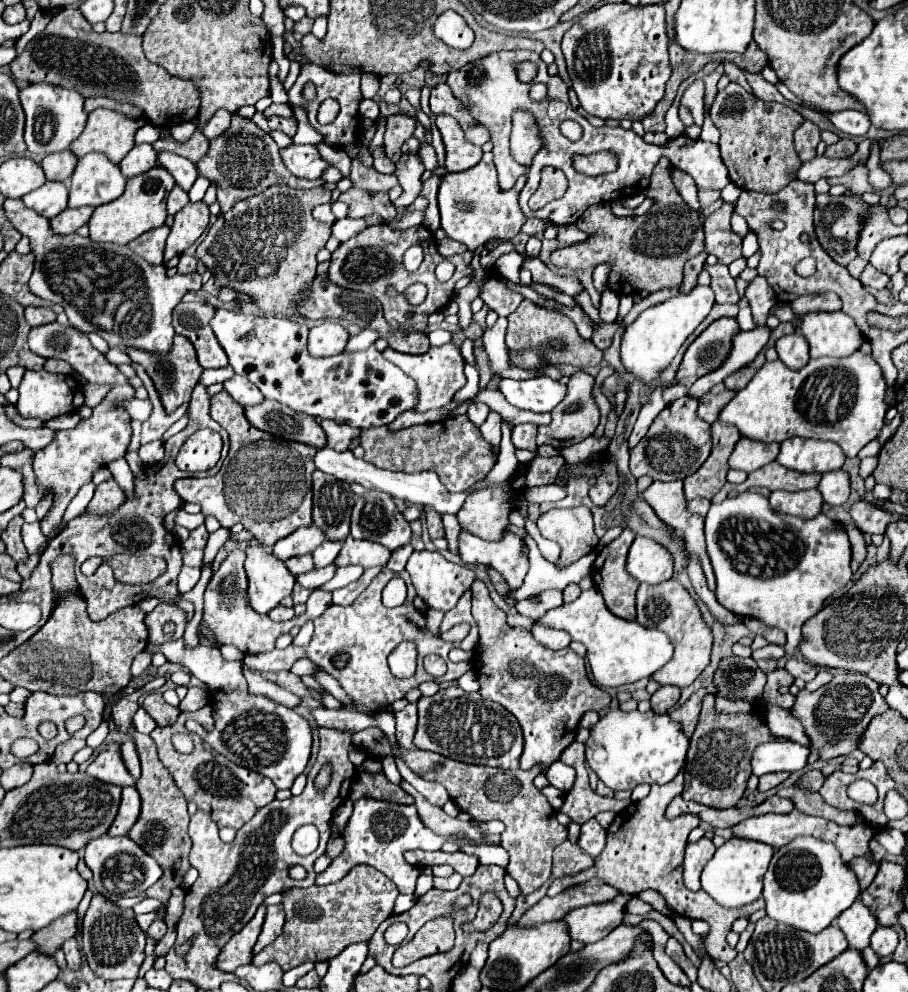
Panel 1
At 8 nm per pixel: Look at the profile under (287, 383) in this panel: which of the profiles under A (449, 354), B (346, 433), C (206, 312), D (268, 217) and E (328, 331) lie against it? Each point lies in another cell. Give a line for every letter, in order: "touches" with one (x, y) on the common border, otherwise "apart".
A: touches (404, 373)
B: touches (341, 423)
C: touches (216, 337)
D: touches (280, 315)
E: touches (315, 355)

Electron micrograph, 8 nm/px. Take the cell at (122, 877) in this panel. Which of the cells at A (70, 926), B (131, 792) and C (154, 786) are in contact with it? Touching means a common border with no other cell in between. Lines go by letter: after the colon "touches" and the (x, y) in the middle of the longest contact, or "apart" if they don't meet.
A: apart
B: touches (116, 836)
C: touches (150, 855)

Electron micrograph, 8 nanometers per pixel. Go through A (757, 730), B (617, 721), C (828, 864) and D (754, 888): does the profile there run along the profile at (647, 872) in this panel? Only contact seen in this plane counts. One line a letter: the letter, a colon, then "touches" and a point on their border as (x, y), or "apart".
A: touches (683, 784)
B: touches (665, 783)
C: touches (764, 900)
D: touches (725, 905)

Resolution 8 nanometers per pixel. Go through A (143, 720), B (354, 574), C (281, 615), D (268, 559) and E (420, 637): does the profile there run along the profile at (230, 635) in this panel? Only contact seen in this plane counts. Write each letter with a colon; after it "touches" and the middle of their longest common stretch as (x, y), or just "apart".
A: apart
B: touches (324, 590)
C: touches (279, 622)
D: touches (247, 587)
E: touches (260, 653)

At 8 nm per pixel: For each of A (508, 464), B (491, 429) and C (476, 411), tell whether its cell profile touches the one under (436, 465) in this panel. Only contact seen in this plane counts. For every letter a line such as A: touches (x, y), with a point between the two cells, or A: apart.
A: touches (488, 473)
B: touches (486, 440)
C: touches (471, 421)

